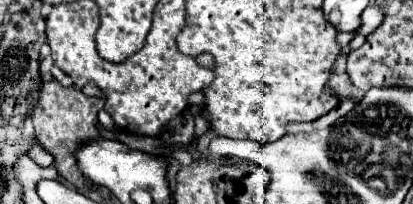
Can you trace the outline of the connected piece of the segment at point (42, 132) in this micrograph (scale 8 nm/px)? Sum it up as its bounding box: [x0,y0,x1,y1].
[28,80,104,188]

